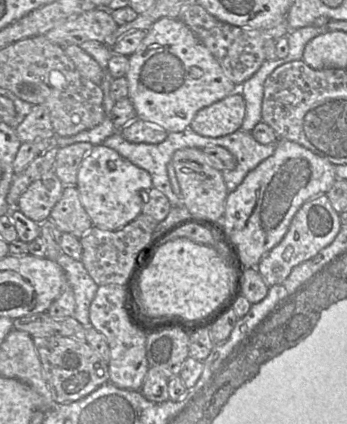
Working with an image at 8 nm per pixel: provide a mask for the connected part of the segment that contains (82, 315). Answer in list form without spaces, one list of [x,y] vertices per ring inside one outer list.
[[[61,252],[56,262],[64,270],[67,283],[73,289],[76,303],[73,317],[87,330],[93,326],[90,322],[89,310],[98,285],[91,278],[81,261],[75,260]]]

